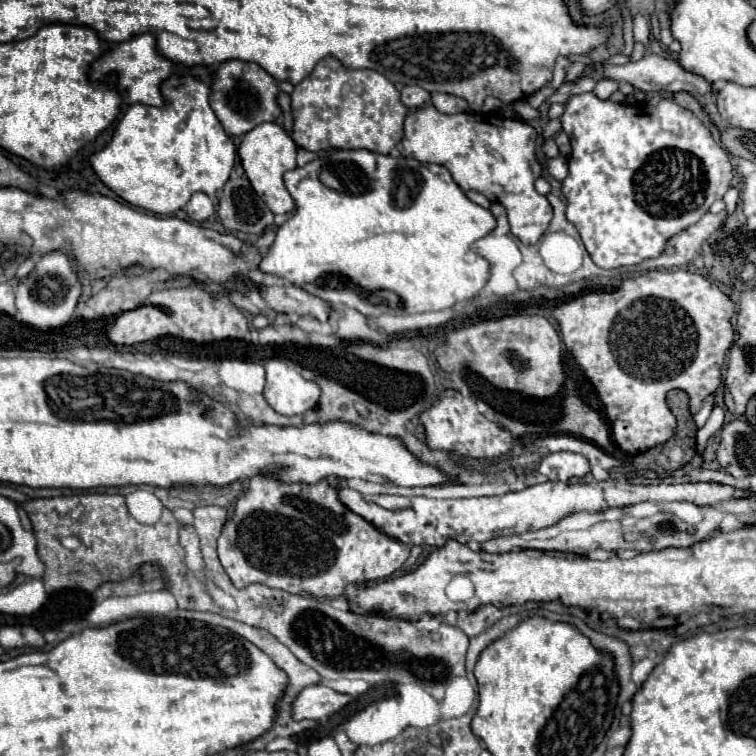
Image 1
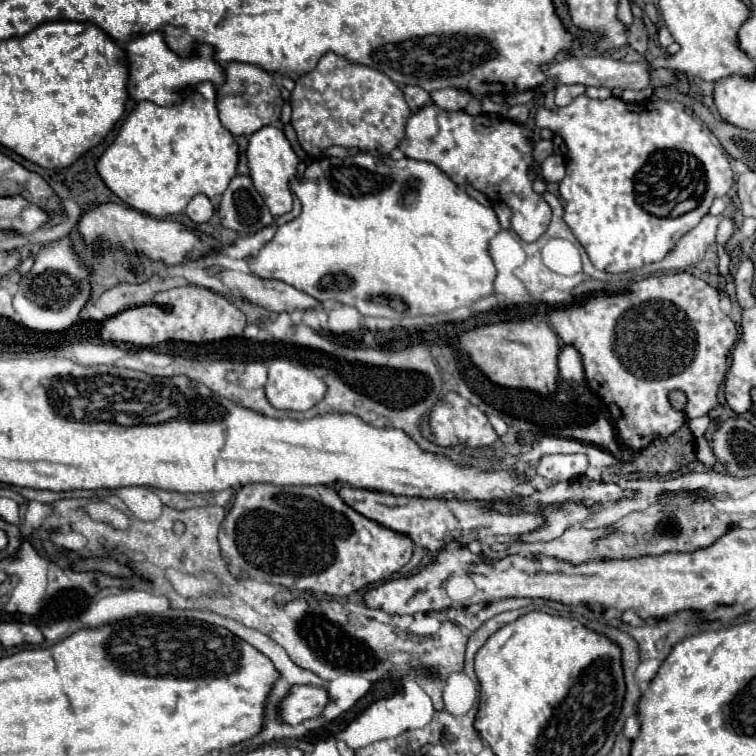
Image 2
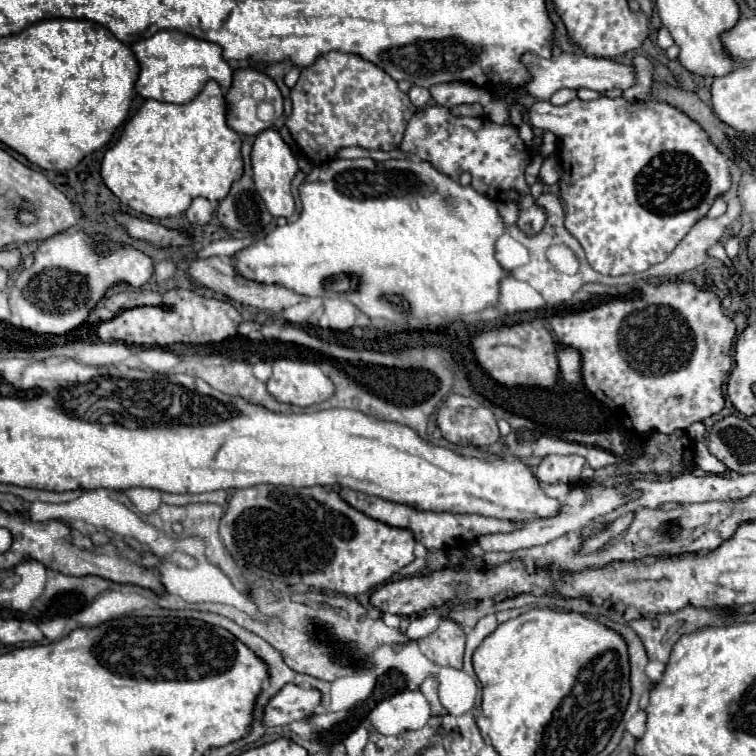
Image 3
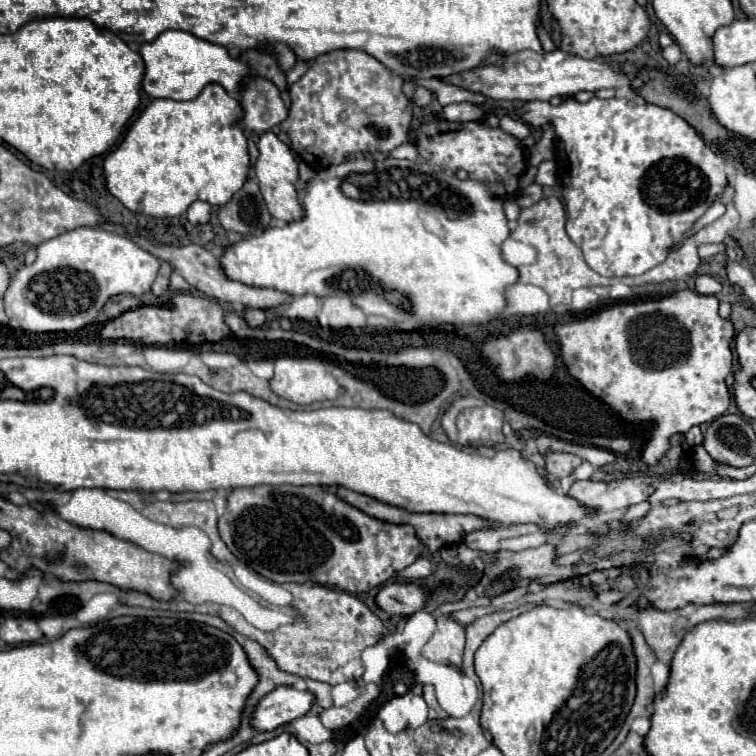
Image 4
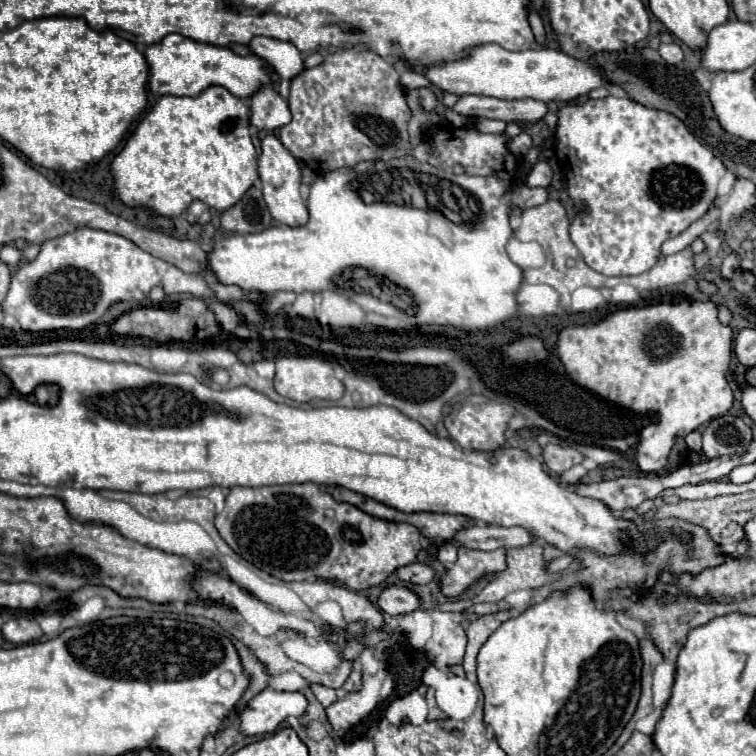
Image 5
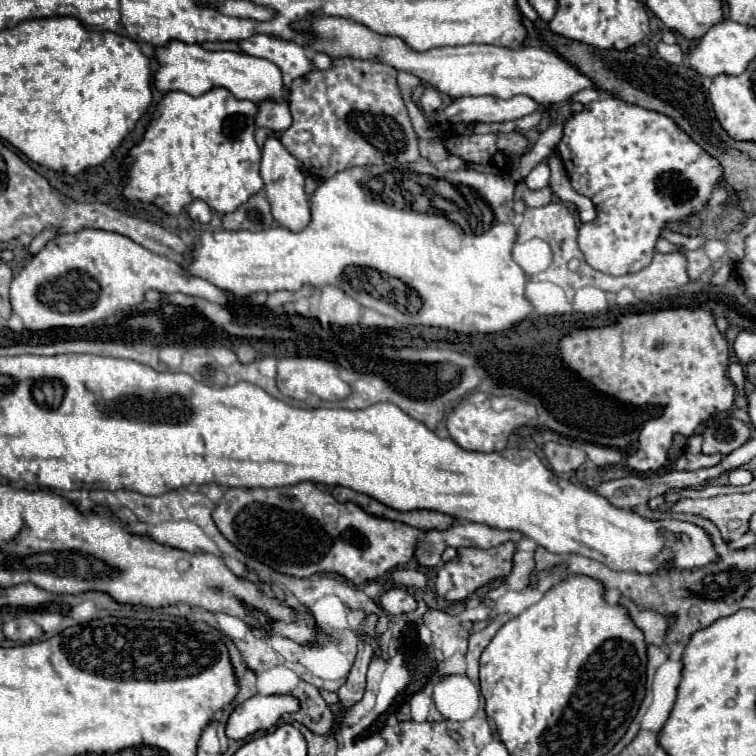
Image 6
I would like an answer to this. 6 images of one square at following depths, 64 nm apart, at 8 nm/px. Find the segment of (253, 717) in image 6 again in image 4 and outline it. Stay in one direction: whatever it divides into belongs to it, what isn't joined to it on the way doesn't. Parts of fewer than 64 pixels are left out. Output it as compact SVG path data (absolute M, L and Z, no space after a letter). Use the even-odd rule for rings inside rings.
M278 686L256 706L252 724L256 730L274 730L308 714L314 702L316 696L308 690L300 692L292 686Z

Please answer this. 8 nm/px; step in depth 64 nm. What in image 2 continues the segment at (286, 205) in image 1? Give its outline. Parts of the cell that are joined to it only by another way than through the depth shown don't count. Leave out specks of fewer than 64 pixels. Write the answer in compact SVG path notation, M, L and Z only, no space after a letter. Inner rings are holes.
M262 126L260 130L256 130L248 138L248 146L246 146L244 154L246 154L246 160L248 160L250 178L254 182L254 188L260 192L260 196L268 204L270 212L274 216L282 216L282 214L290 212L292 210L292 192L288 188L288 180L296 174L298 156L294 154L294 150L292 150L288 138L284 136L284 132L276 126Z

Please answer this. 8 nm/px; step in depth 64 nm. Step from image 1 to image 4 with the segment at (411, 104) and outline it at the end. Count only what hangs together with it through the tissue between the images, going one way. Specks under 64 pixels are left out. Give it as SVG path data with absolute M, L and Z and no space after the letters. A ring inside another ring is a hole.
M416 86L412 100L414 100L416 106L422 106L422 108L424 108L424 106L428 106L428 104L432 102L432 92L426 90L424 86Z

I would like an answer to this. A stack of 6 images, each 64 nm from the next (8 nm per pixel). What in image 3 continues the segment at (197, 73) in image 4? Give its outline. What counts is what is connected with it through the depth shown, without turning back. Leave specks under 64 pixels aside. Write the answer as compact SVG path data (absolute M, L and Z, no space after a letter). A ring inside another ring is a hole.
M160 30L154 36L136 42L132 52L140 68L134 90L142 98L186 104L202 90L208 80L216 80L224 90L232 84L232 68L226 60L222 60L222 48L218 44L180 34L176 30Z

